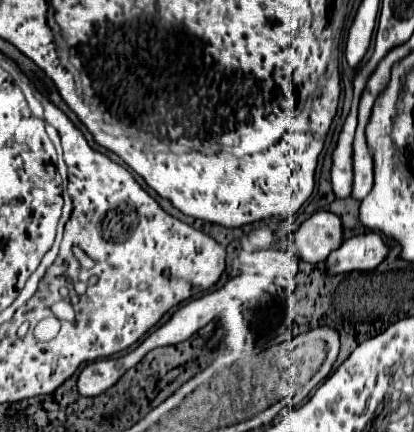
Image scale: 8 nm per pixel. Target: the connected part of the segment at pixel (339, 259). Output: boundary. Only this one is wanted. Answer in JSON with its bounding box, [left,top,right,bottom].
[326,233,388,275]

